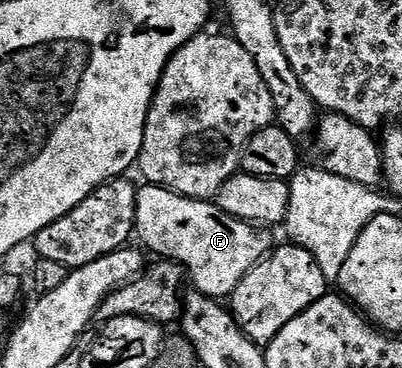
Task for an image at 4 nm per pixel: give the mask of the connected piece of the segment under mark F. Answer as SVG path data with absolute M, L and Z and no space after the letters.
M164 186L138 187L135 234L160 259L177 262L189 275L198 293L216 300L230 299L243 277L262 262L273 243L266 229L242 222L224 212L214 201L186 198Z

